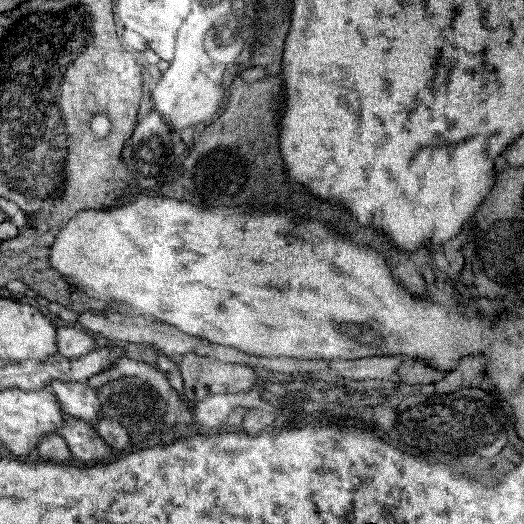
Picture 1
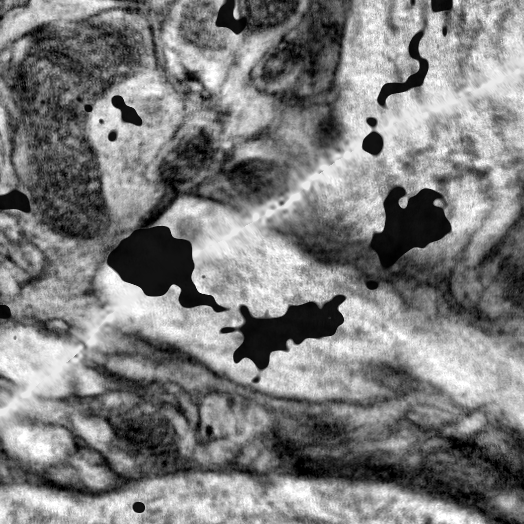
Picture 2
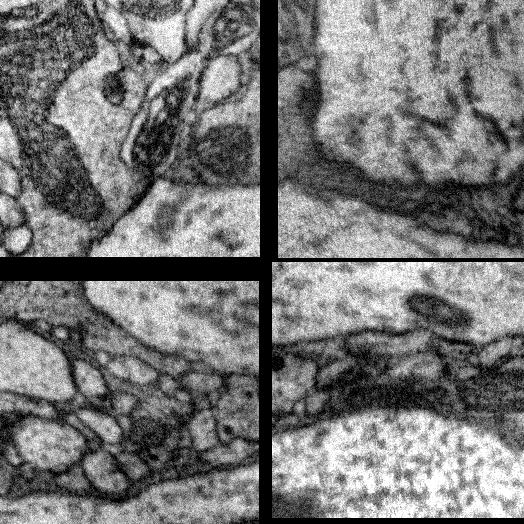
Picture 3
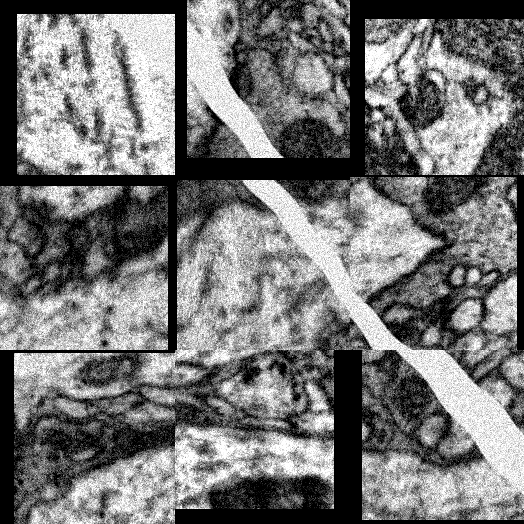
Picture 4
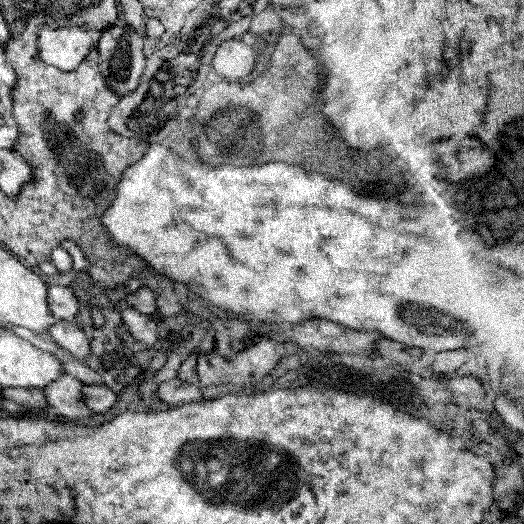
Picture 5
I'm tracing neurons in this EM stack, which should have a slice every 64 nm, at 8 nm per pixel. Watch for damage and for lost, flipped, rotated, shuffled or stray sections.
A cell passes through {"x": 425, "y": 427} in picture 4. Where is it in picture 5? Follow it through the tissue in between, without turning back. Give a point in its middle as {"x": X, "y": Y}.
{"x": 99, "y": 398}

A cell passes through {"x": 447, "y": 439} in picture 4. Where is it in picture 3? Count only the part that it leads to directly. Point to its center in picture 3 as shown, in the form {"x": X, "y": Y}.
{"x": 101, "y": 469}

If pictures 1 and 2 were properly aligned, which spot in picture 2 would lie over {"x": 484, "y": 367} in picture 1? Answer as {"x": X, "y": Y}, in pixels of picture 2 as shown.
{"x": 505, "y": 404}

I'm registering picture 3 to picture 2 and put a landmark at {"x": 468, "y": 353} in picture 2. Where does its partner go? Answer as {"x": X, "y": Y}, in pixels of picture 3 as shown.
{"x": 504, "y": 277}

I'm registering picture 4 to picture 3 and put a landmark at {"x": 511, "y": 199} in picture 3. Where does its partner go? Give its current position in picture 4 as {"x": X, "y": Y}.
{"x": 41, "y": 250}

